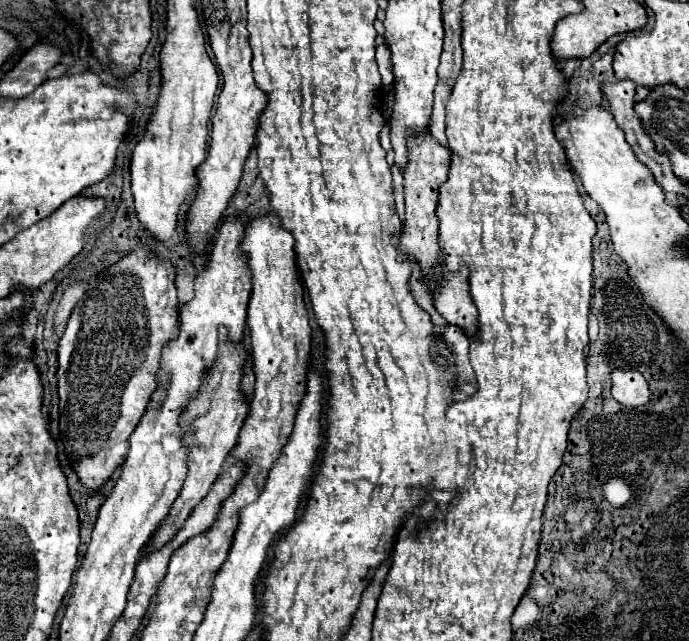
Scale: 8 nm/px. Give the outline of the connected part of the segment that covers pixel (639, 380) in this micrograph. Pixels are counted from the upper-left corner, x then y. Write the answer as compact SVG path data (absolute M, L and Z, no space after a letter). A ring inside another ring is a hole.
M616 368L612 372L612 396L624 406L644 406L650 400L650 390L638 370Z

